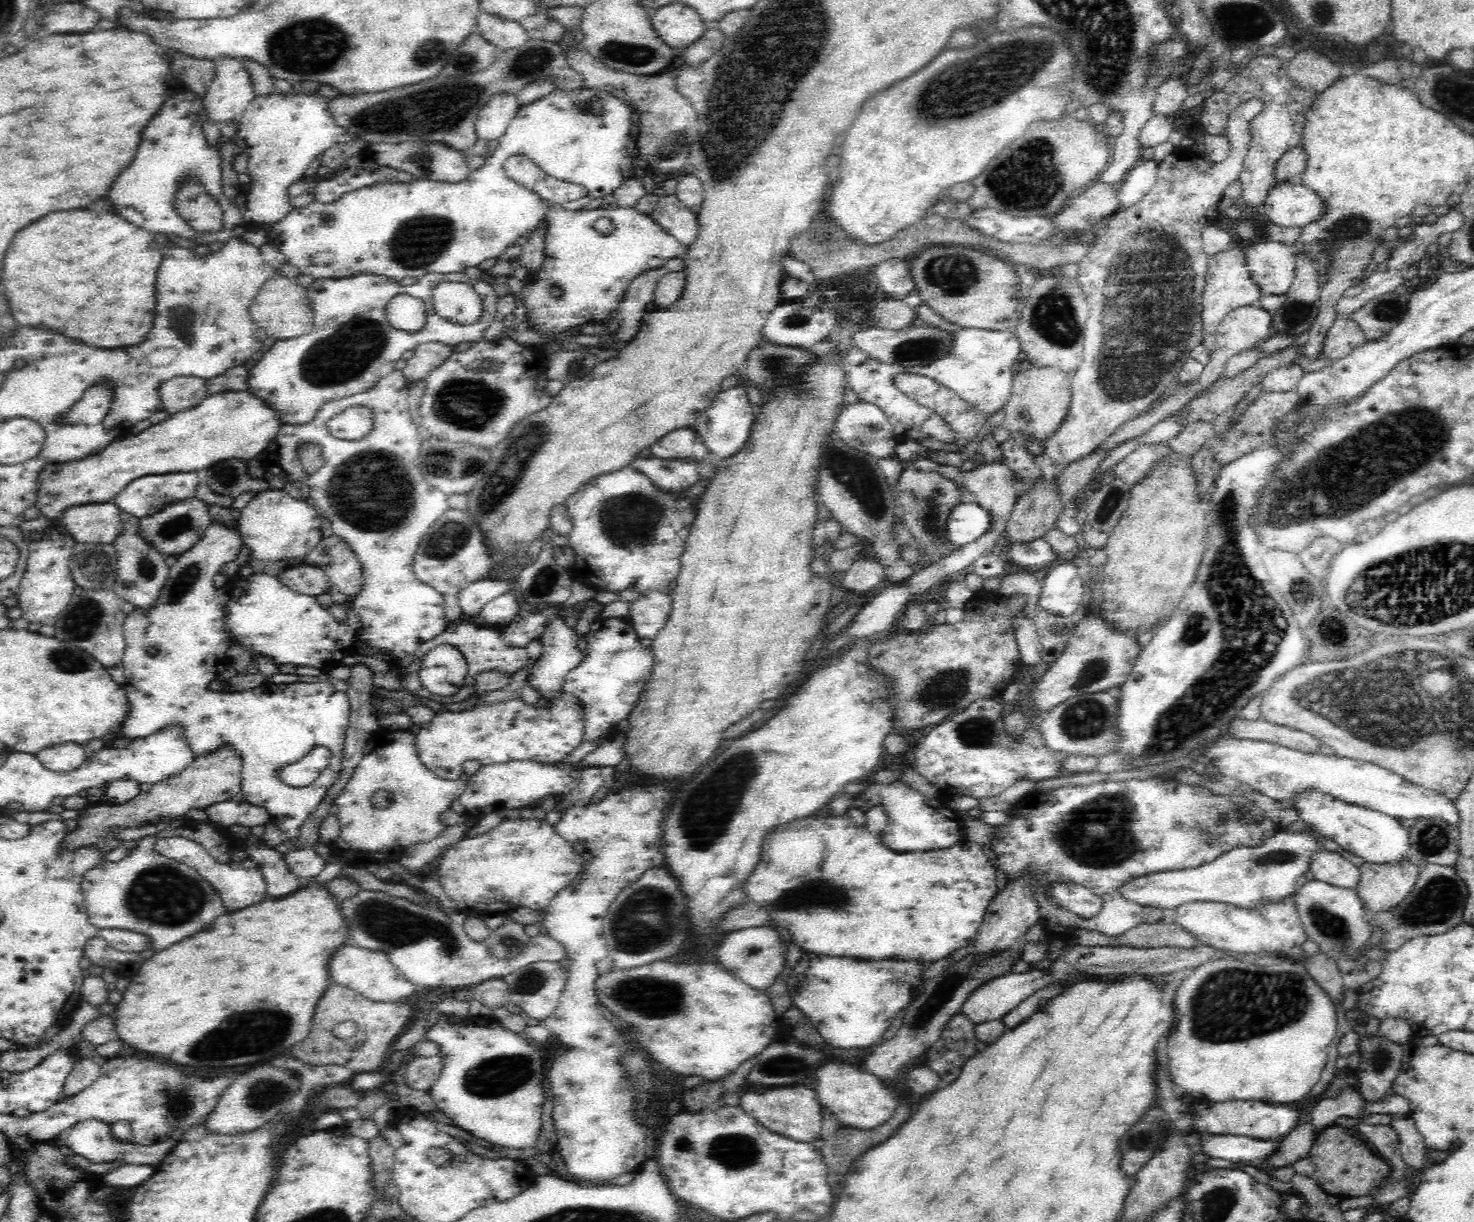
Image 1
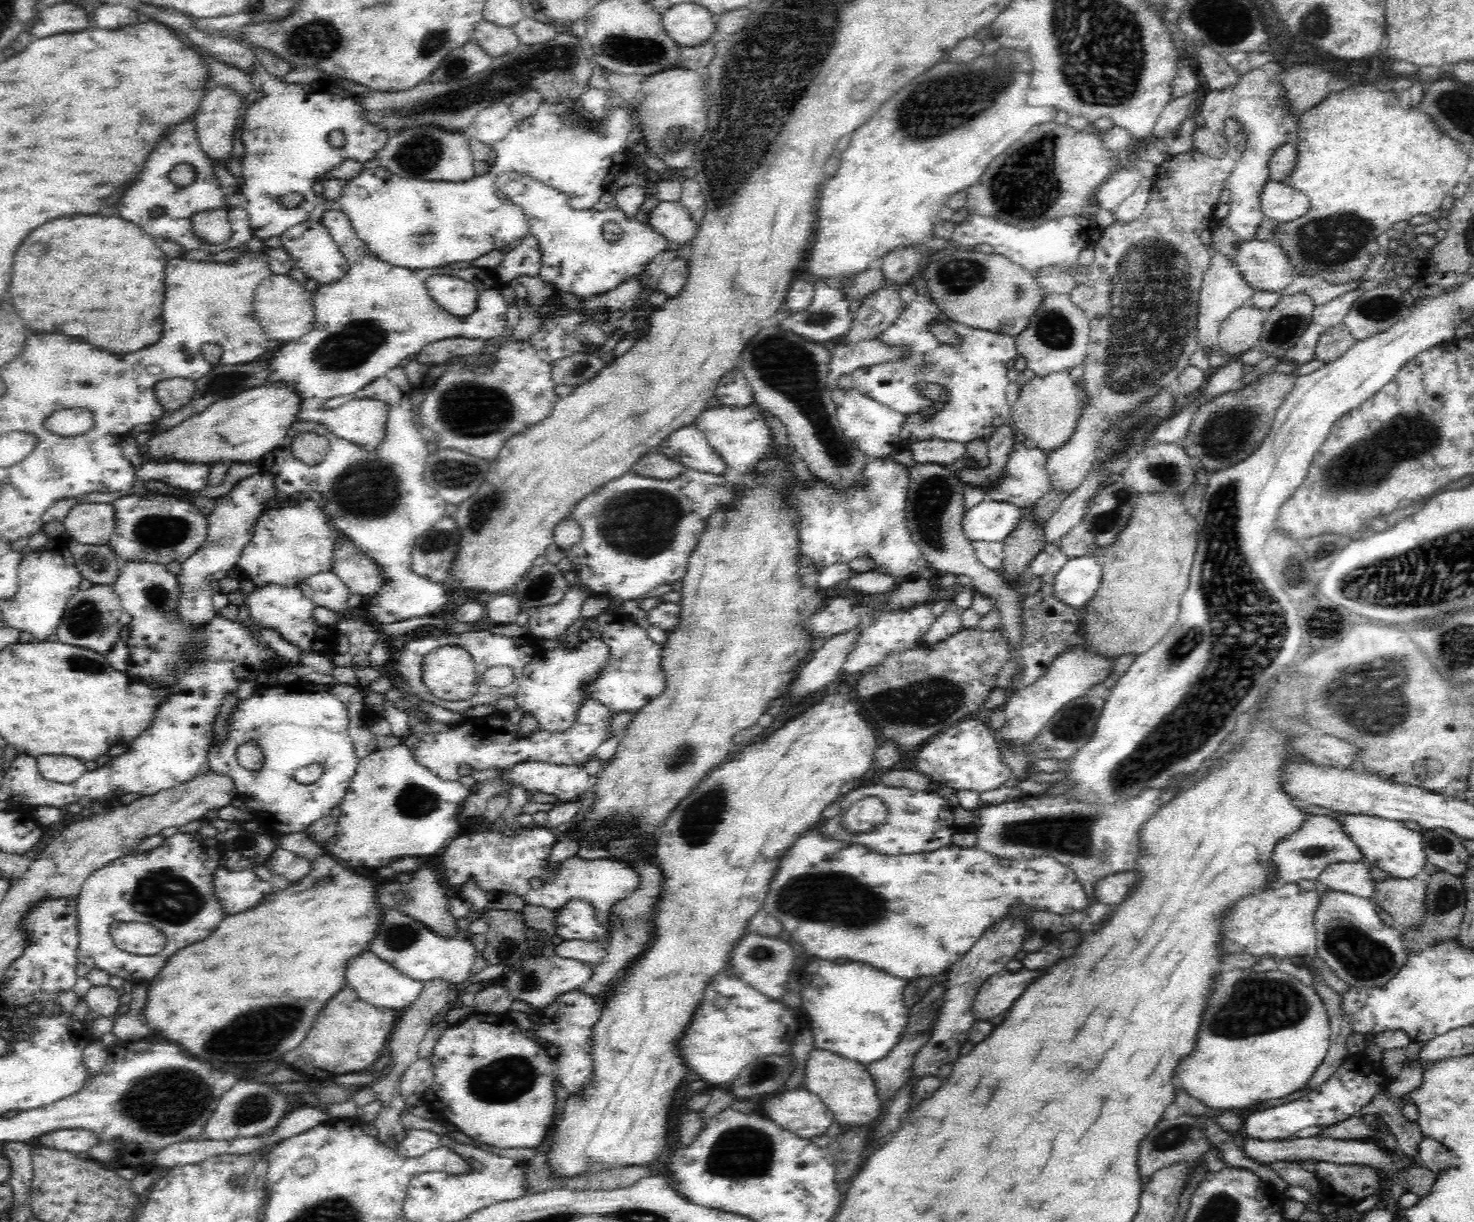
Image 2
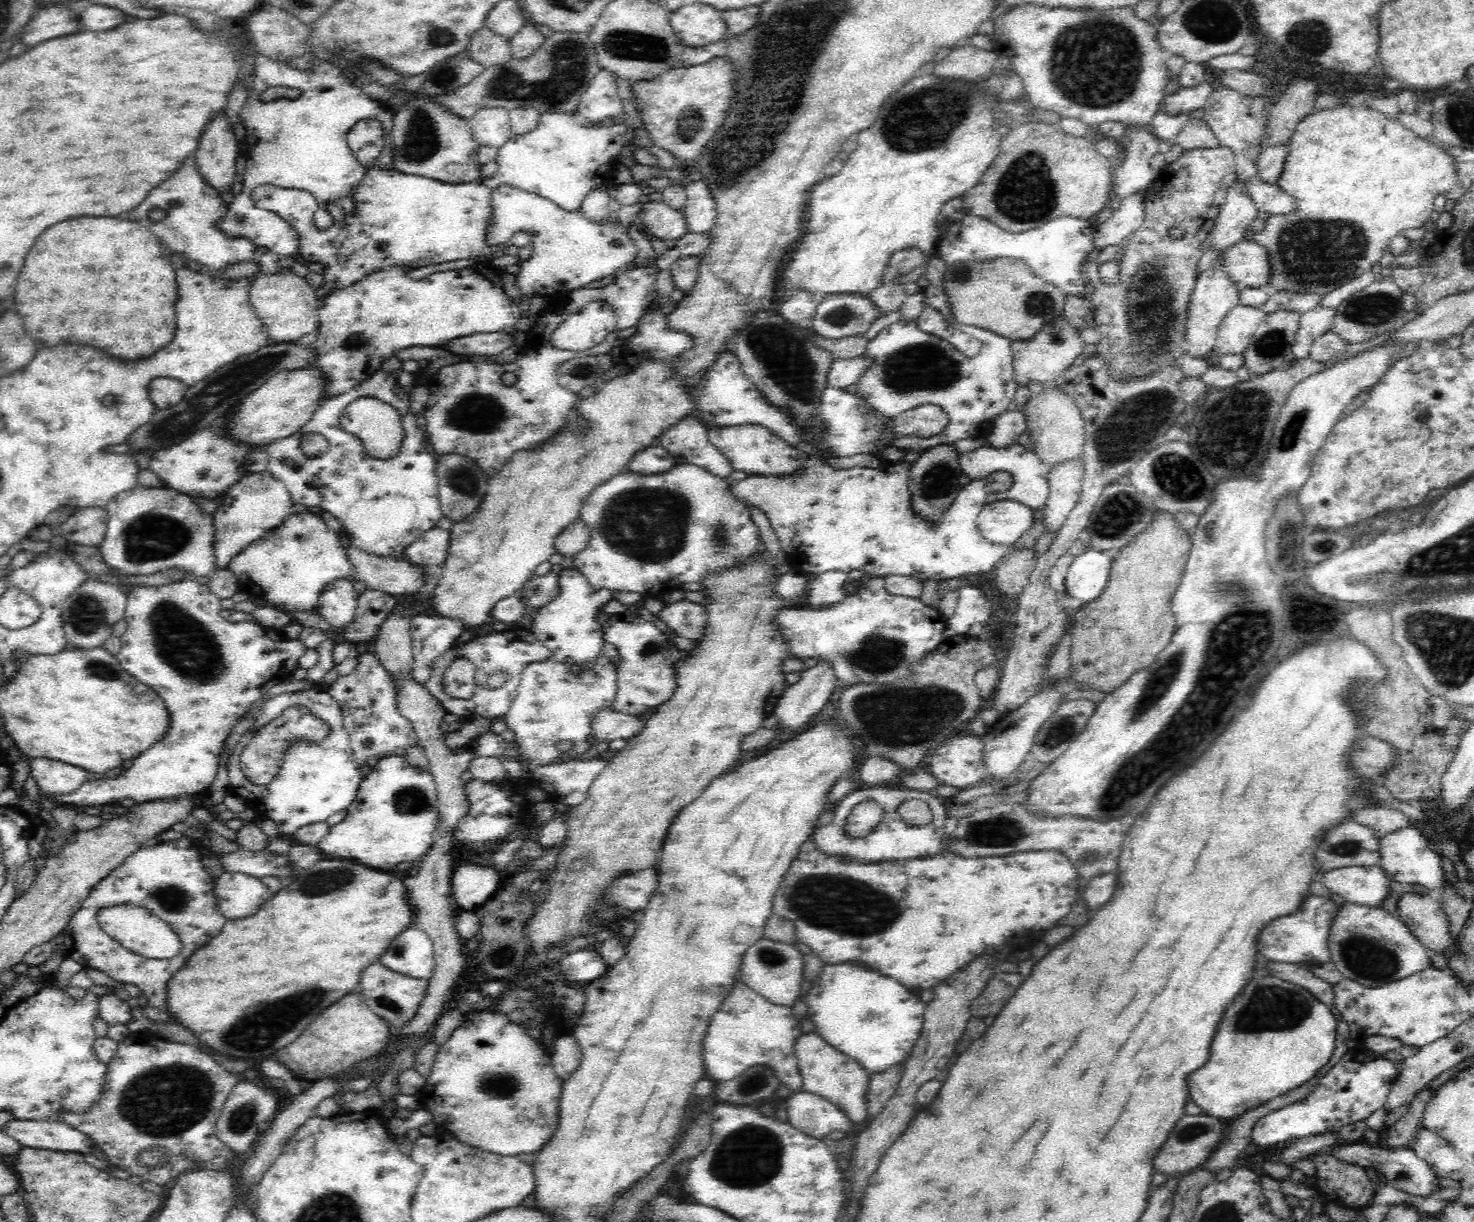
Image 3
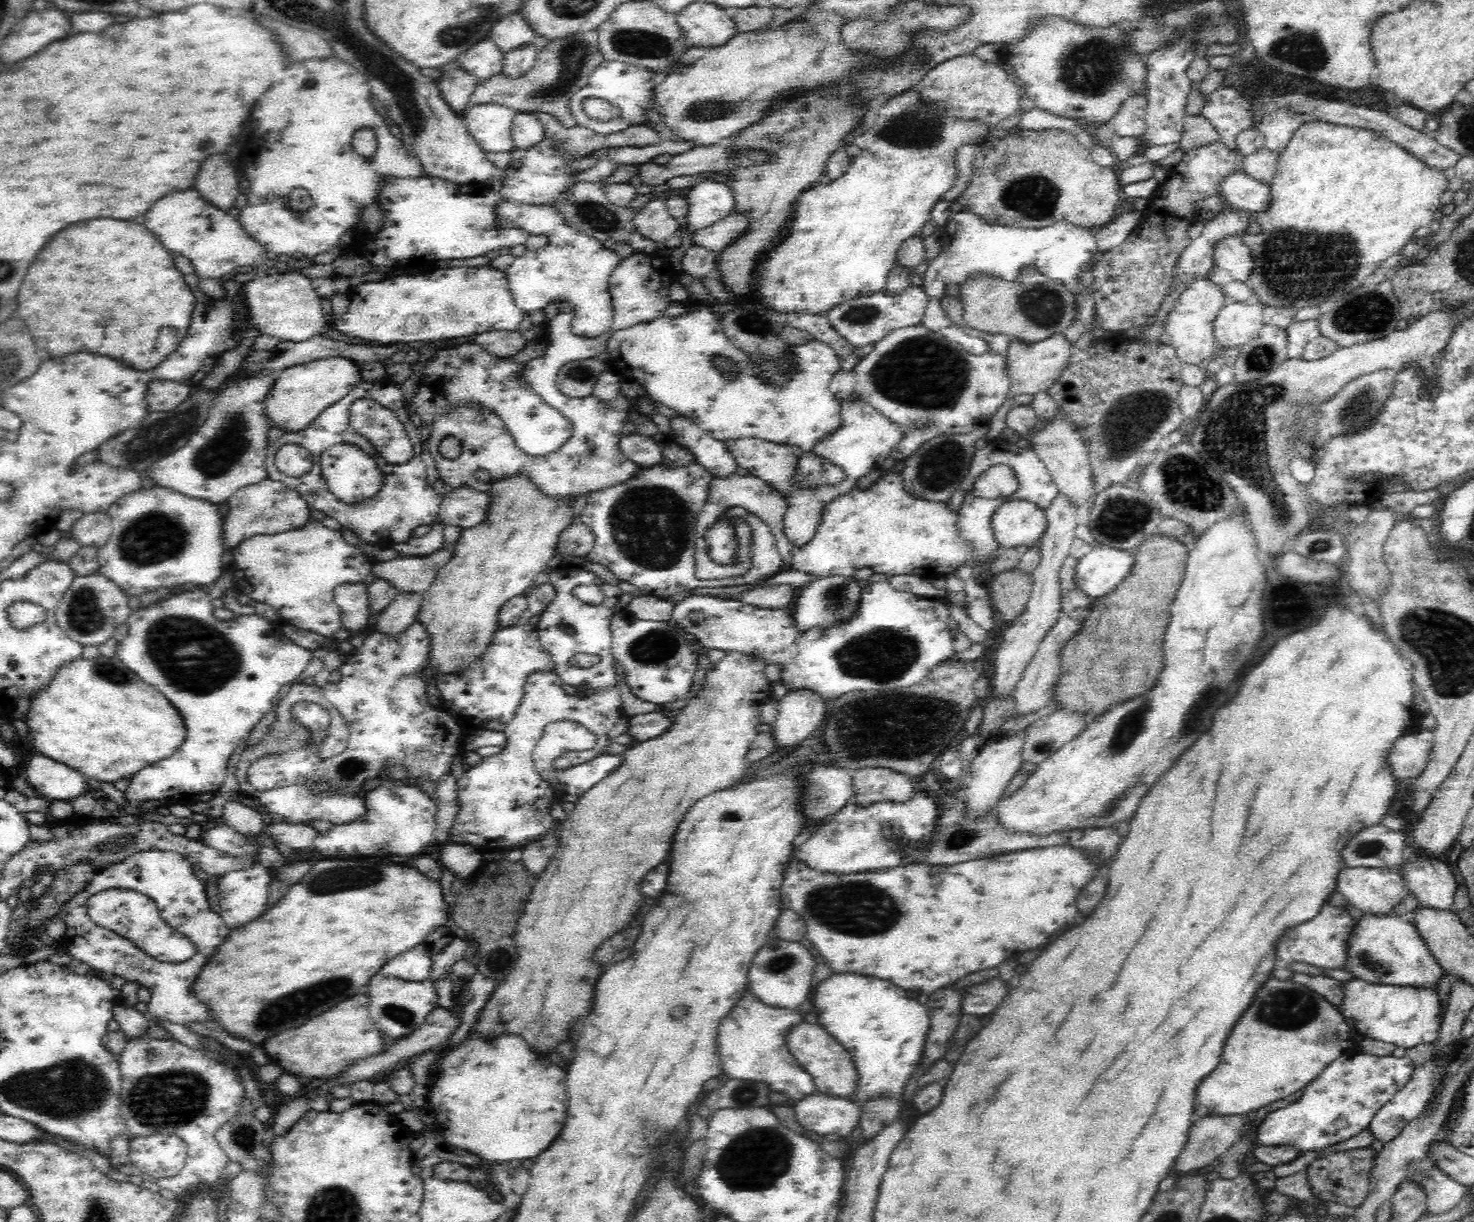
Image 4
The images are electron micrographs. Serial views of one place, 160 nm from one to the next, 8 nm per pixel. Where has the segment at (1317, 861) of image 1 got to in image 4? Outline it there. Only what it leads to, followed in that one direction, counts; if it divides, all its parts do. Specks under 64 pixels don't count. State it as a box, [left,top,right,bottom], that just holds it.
[1336,866,1408,915]

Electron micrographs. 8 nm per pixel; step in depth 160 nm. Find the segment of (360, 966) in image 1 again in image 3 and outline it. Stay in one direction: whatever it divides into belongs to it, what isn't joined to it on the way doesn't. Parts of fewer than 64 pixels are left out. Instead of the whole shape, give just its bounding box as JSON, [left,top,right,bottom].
[359,962,427,1031]

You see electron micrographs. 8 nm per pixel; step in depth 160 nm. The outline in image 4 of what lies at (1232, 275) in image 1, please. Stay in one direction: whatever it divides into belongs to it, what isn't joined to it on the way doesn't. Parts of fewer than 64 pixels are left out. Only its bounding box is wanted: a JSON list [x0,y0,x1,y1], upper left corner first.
[1166,277,1232,365]

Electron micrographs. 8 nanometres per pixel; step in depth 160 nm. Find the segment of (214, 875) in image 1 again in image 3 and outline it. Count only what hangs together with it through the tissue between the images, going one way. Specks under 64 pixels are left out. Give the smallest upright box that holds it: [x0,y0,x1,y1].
[215,870,274,918]

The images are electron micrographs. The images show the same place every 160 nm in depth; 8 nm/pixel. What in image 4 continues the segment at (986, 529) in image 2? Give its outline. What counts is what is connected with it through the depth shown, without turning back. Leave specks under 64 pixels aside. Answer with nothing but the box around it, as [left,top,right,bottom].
[991,499,1046,550]

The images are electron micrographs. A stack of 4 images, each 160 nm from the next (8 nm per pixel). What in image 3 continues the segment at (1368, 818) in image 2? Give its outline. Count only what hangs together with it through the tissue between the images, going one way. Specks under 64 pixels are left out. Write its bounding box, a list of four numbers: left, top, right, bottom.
[1377,827,1446,894]

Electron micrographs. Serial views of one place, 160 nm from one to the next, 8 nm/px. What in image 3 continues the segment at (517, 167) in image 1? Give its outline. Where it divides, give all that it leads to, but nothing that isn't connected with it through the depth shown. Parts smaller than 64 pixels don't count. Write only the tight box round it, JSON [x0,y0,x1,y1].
[486,184,638,297]

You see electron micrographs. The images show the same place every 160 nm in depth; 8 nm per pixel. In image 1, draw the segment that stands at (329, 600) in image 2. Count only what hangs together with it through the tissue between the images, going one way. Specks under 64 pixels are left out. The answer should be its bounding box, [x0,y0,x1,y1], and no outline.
[276,564,335,597]

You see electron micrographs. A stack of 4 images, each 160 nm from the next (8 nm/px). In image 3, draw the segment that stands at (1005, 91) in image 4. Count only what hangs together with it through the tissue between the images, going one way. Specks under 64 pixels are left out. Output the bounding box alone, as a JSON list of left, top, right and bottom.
[932,42,998,80]

